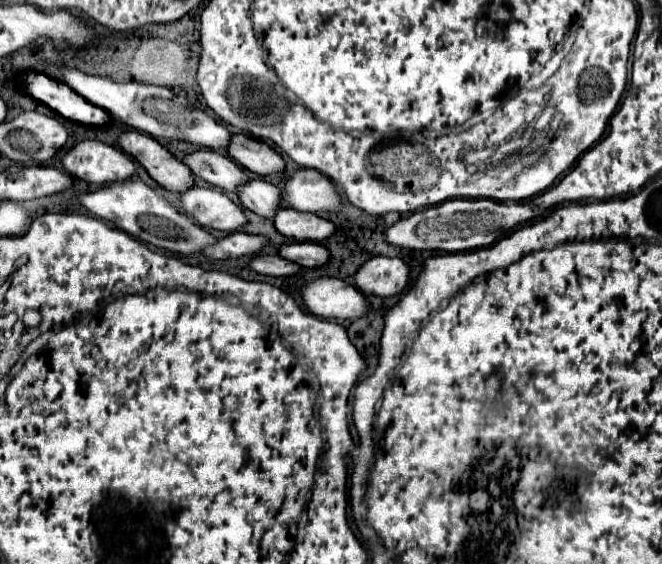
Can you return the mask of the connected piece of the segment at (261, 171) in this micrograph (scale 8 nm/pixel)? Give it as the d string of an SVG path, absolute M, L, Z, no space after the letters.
M236 133L230 137L228 155L236 163L240 163L244 169L248 169L256 175L268 175L268 173L282 173L284 171L282 157L268 143L262 143L256 137L250 137L244 133Z

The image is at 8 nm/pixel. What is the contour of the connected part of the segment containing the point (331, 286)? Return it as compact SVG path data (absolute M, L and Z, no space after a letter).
M318 277L300 289L306 309L322 319L356 319L366 311L366 297L336 277Z

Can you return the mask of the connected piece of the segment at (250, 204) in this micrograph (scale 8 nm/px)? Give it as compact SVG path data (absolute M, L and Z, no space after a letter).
M248 179L238 187L236 195L244 209L272 219L274 211L278 209L282 191L262 179Z

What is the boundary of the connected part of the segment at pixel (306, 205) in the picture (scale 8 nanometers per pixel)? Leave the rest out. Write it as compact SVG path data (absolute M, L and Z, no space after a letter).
M298 169L292 171L284 183L284 203L298 211L338 211L340 197L326 179L316 169Z

